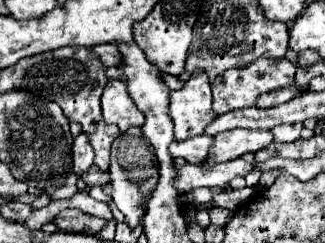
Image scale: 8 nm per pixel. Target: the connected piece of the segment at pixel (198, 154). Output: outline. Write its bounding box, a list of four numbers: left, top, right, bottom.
[171,134,213,164]

